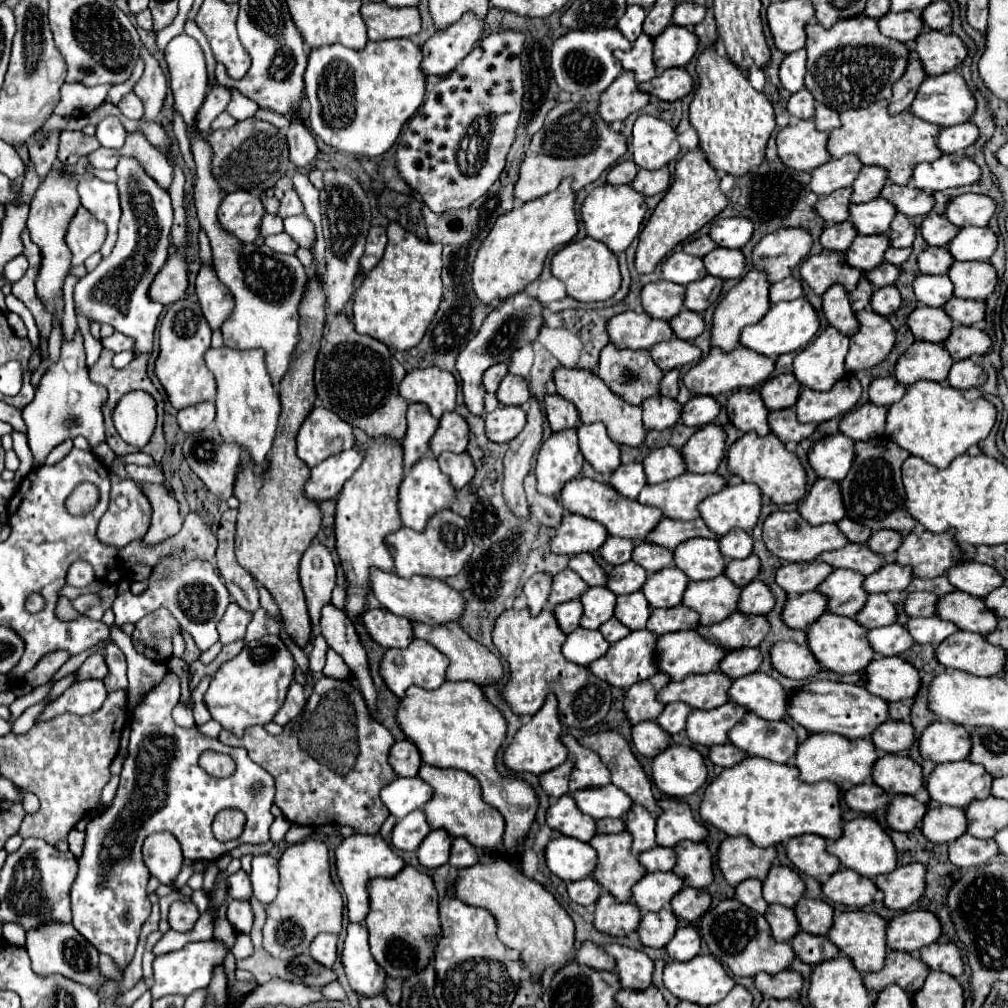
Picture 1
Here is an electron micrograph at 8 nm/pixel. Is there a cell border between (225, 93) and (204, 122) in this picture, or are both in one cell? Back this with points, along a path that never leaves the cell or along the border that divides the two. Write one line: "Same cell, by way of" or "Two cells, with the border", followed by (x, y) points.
Same cell, by way of (216, 107)

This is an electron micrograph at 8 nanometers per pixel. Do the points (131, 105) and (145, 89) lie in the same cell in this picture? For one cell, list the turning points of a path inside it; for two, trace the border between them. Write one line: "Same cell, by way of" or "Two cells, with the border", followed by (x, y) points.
Two cells, with the border (133, 92), (141, 99), (141, 102), (143, 103), (144, 114), (142, 119)

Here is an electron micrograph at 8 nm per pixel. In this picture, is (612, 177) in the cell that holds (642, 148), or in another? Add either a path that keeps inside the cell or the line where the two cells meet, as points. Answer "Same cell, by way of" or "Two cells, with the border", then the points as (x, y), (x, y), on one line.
Two cells, with the border (632, 160), (638, 166), (638, 169)

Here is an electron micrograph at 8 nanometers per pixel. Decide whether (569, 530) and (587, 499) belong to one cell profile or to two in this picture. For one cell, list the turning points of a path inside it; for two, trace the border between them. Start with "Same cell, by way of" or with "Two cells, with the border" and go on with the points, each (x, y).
Two cells, with the border (570, 513), (579, 514), (579, 516), (590, 518), (591, 520), (601, 523), (603, 526), (605, 526), (610, 536)

